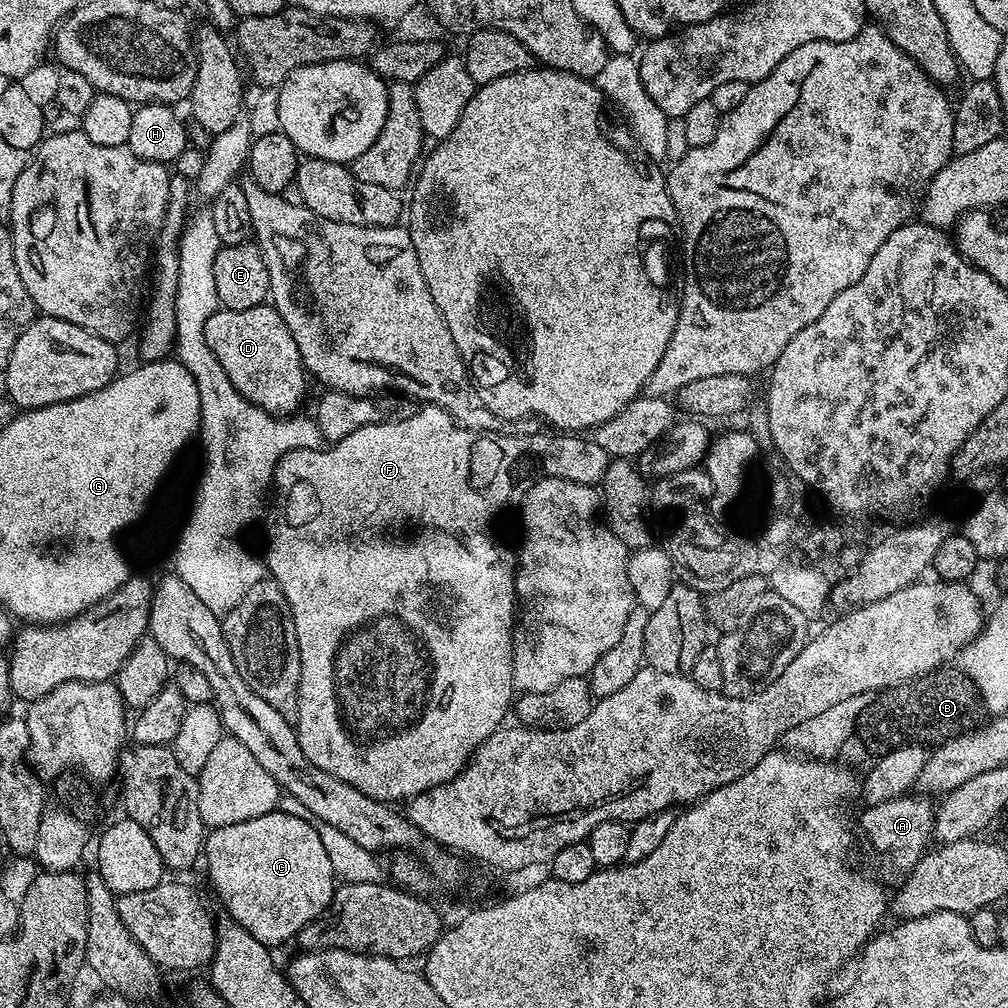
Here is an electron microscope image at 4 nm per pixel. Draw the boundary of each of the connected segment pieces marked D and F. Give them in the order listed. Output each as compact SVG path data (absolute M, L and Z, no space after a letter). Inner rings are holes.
M263 303L250 310L218 310L209 318L204 333L210 350L214 350L218 362L222 362L222 370L226 370L236 389L262 410L283 418L299 409L296 407L304 400L309 377L296 337L277 309L268 307Z
M435 406L421 407L414 414L414 418L406 418L406 422L397 424L371 424L362 426L362 430L356 430L354 434L342 440L337 440L331 446L321 447L319 450L310 448L299 448L293 452L287 452L276 464L276 474L274 484L276 488L276 505L272 508L272 513L268 516L268 556L266 555L266 568L271 579L276 581L276 585L286 594L286 602L290 602L290 610L294 614L294 630L298 634L298 650L300 651L300 665L302 674L300 675L300 694L298 697L298 711L294 716L294 727L296 737L302 746L302 754L314 766L326 770L326 774L334 774L334 778L342 778L350 786L362 790L375 800L385 802L407 802L414 796L420 796L423 792L429 792L431 788L436 788L440 784L453 780L456 775L464 769L464 765L472 758L472 753L479 748L480 743L486 738L490 738L505 723L504 715L509 715L514 704L514 685L512 682L512 633L514 625L518 620L518 604L516 599L516 565L517 557L496 537L496 528L492 523L496 520L496 515L503 508L519 505L522 499L522 489L531 485L537 479L538 474L544 476L562 476L579 484L599 485L604 479L606 470L610 463L610 457L602 446L598 446L595 439L588 438L584 441L576 434L556 434L556 437L543 436L536 432L533 436L500 436L501 434L489 434L487 432L472 431L464 428L445 408Z

